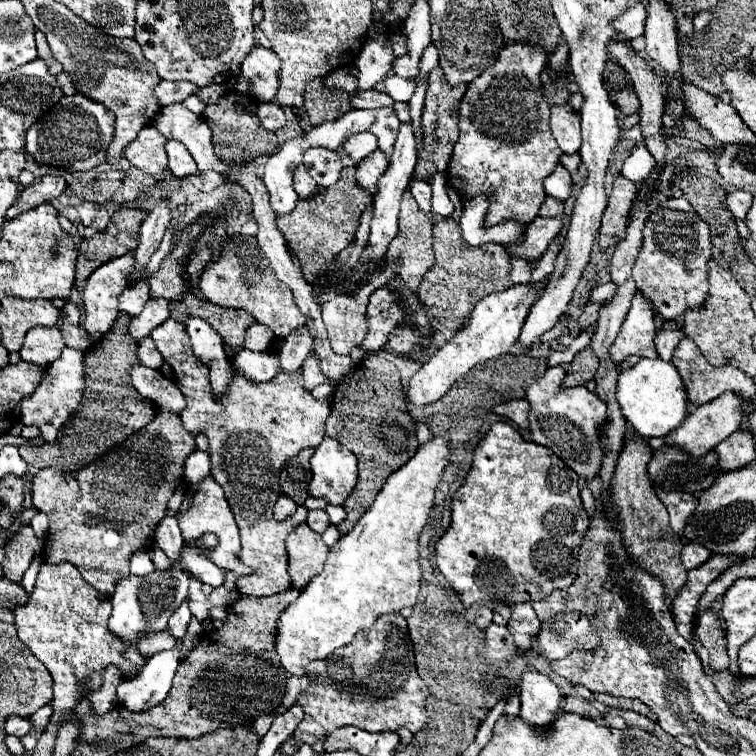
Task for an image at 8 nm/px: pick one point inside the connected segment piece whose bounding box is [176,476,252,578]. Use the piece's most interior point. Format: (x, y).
(204, 511)

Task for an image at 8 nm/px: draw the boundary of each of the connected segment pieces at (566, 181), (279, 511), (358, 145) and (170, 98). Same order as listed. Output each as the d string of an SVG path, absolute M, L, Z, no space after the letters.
M561 164L554 168L554 172L544 180L544 190L558 198L558 200L566 200L570 196L570 190L572 190L572 176L570 172L564 168Z
M280 496L278 500L276 500L276 506L274 506L274 518L276 520L286 520L288 516L292 516L294 512L296 512L296 502L294 500L290 500L288 496Z
M368 132L354 134L354 136L348 138L346 144L344 144L344 150L346 150L356 162L360 162L360 160L366 158L368 154L372 154L376 148L378 148L378 140L376 140L372 134L368 134Z
M160 80L158 86L154 88L154 96L160 104L160 108L164 106L170 106L170 104L176 104L176 102L184 102L190 94L194 94L198 88L192 84L192 82L166 82L166 80Z

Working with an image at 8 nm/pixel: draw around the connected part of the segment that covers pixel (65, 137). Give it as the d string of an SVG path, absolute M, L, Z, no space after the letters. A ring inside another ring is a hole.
M80 94L64 96L28 130L26 154L42 166L56 166L68 172L92 170L106 162L106 148L114 138L114 120L114 112L110 112L100 102L94 102Z

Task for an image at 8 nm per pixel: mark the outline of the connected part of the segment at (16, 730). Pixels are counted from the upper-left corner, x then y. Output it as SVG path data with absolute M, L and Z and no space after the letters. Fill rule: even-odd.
M10 716L10 718L6 720L6 732L8 732L8 734L14 734L14 736L22 738L22 736L26 736L30 730L32 730L32 722L30 722L28 718Z

